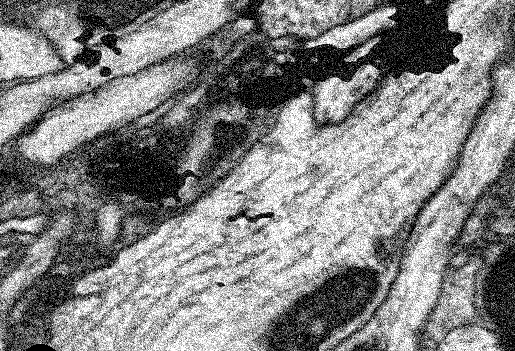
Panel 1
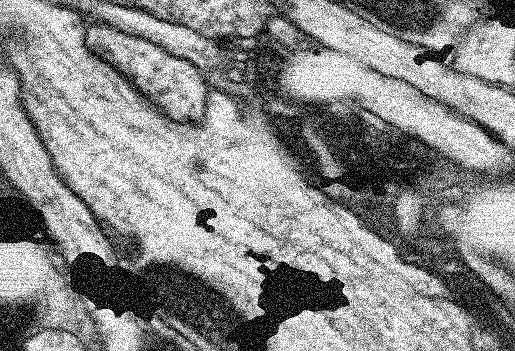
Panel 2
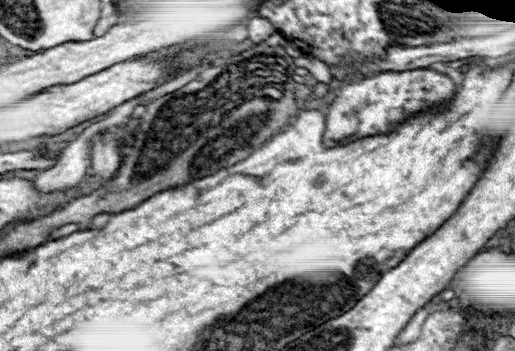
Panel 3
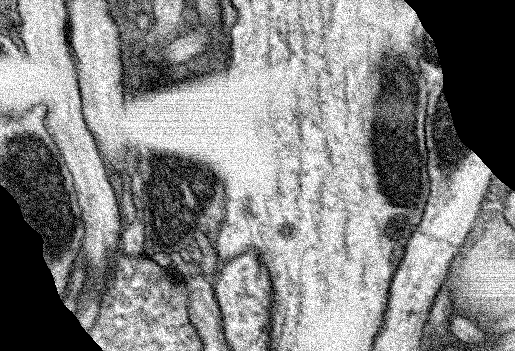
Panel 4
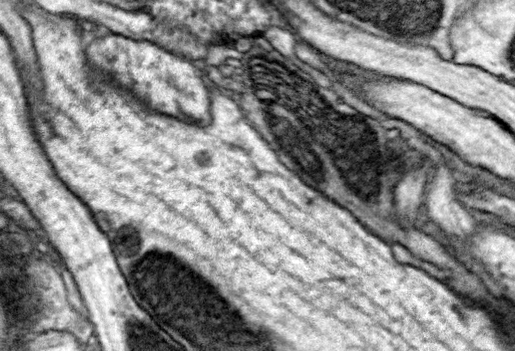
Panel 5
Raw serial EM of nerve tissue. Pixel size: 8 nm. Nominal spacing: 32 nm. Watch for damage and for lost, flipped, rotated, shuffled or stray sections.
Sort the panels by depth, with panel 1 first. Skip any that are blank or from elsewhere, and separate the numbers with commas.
1, 2, 4, 5, 3

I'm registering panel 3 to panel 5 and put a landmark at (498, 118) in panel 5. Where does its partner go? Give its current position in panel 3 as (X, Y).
(37, 91)

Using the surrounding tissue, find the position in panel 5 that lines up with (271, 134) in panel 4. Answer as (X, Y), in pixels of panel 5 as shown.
(278, 207)

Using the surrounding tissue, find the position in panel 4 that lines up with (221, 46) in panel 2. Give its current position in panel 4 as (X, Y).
(181, 279)

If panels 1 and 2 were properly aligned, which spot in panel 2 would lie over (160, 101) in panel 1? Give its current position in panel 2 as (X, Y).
(357, 100)

